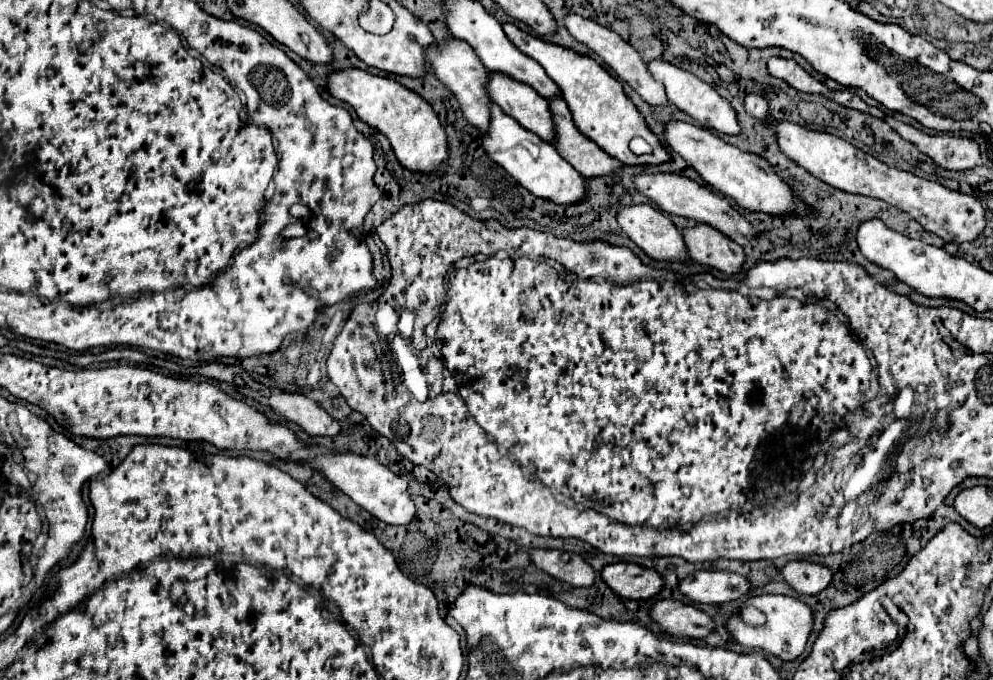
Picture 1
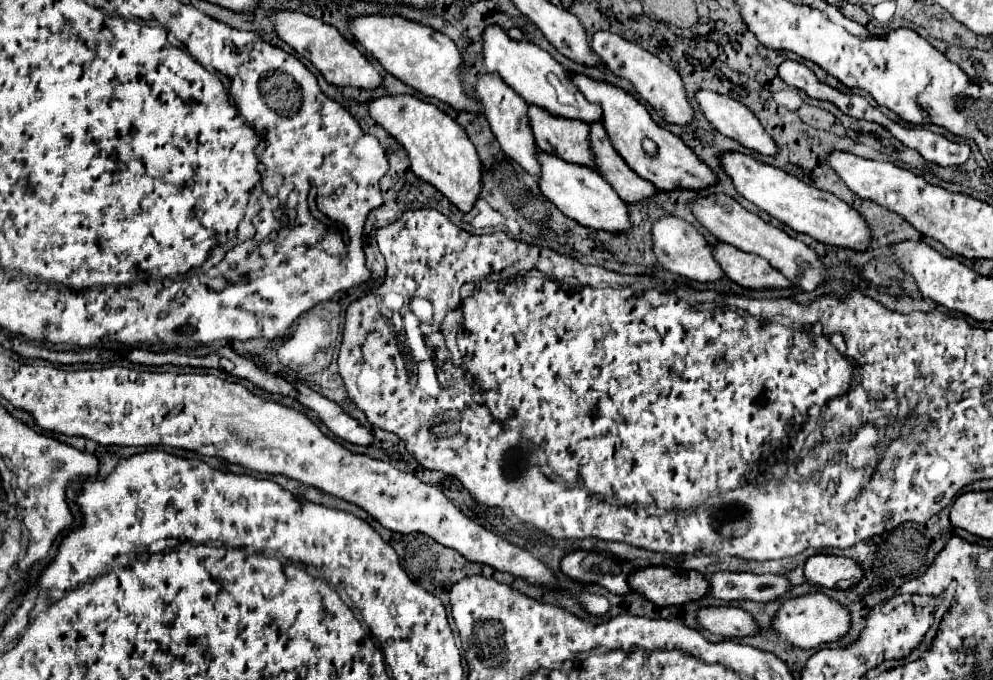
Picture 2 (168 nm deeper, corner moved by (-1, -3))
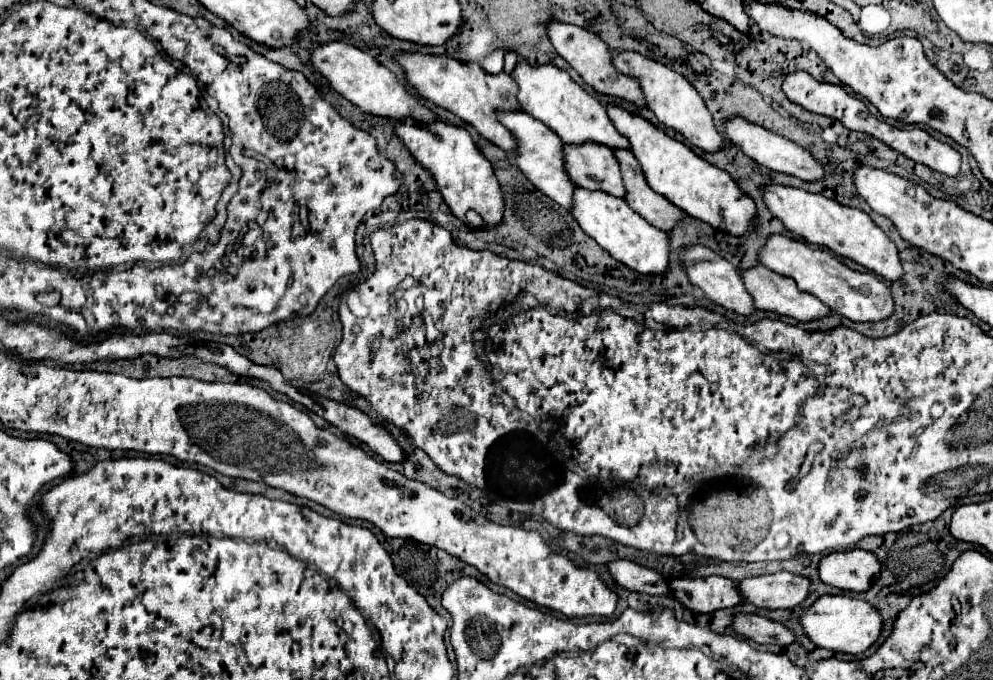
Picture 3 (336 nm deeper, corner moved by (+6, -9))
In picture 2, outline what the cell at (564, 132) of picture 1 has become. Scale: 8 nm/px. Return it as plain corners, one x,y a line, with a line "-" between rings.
590,124
590,144
596,154
598,172
612,184
612,188
618,192
618,196
626,204
638,204
646,198
652,198
658,188
652,186
652,182
646,182
640,178
626,162
624,158
614,150
606,128
602,124

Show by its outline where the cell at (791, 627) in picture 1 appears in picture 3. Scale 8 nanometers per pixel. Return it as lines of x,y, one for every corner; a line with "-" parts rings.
821,596
799,616
799,624
805,636
817,646
833,652
861,654
865,652
881,632
881,616
865,600
853,600
847,596

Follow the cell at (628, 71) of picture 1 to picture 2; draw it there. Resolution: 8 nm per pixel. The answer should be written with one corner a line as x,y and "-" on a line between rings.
596,32
592,36
592,48
596,54
604,60
604,64
620,78
626,78
632,82
636,92
670,124
688,126
694,120
694,108
688,100
686,86
682,82
682,76
672,66
664,64
660,58
650,54
648,50
624,40
622,36
614,32

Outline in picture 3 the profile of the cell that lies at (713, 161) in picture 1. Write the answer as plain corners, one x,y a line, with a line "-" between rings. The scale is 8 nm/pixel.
771,184
771,186
761,186
761,192
763,192
763,200
765,200
765,206
769,208
769,212
775,218
779,218
789,232
801,236
809,244
825,246
831,252
835,252
837,256
849,258
849,260
861,264
863,268
883,276
885,280
893,282
893,280
901,278
903,266
897,256
895,244
891,244
891,240
887,240
885,232
877,224
873,224
873,220
865,212
861,212
857,208
841,206
839,202
835,202
831,198
823,198
823,194
811,194
811,192
805,192
799,188
791,188
791,186

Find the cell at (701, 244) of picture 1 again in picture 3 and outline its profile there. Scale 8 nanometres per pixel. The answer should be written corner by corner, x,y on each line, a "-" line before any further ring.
757,264
753,268
747,268
747,270
739,270
739,276
741,276
747,292
751,294
751,298
755,302
755,308
759,308
759,310
771,310
771,312
785,314
785,316
791,316
791,318
801,320
801,322
817,320
817,318
829,314
829,308
823,302
819,302
815,296
811,296
807,292
797,290
795,280
785,278
781,274
775,274
773,270
763,268
761,264

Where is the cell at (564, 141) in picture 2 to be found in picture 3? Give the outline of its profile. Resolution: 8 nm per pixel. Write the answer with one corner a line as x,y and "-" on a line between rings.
563,144
563,164
567,176
581,188
603,190
623,198
623,182
611,148
603,144

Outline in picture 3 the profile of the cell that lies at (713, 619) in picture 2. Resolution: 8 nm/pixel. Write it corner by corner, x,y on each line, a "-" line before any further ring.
737,614
737,616
733,616
731,626
737,634
751,638
757,644
787,646
795,640
793,634
783,624
767,620
767,618
757,616
757,614

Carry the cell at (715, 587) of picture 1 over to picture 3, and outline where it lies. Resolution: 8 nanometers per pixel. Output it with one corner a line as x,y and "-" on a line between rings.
791,572
745,578
735,584
737,592
745,602
769,610
793,608
799,602
803,602
809,594
809,580
803,576
795,576

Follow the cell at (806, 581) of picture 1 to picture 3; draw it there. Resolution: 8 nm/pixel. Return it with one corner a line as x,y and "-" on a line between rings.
849,550
823,556
819,562
819,578
823,584
845,590
863,592
879,574
879,562
871,552

